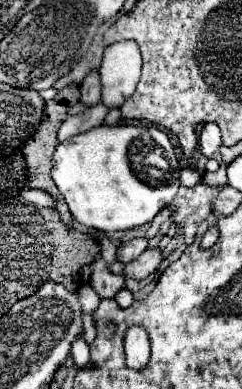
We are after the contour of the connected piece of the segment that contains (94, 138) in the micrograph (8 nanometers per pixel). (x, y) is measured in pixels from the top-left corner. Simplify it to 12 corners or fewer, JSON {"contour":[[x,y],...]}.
{"contour":[[99,126],[55,148],[53,182],[101,232],[151,222],[179,182],[129,166],[137,126]]}

